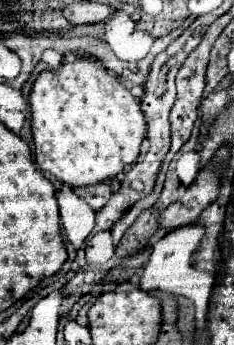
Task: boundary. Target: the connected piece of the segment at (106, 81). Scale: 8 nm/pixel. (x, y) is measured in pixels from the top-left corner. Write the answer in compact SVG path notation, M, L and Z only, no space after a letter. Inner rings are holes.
M78 55L74 61L62 63L56 71L42 71L30 91L30 111L38 167L70 187L96 185L100 181L114 179L132 161L136 161L142 139L146 137L146 119L136 97L102 65L100 59L92 55Z

